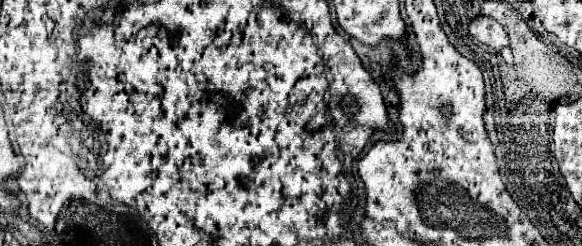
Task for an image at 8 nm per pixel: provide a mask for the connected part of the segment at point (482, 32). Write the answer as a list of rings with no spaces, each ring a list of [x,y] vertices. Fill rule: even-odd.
[[[477,16],[475,20],[471,20],[469,32],[473,38],[495,48],[497,52],[509,44],[509,38],[507,38],[507,32],[503,30],[503,26],[489,16]]]

